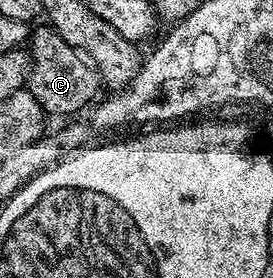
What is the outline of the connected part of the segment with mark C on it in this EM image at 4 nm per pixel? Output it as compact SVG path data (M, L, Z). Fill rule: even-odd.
M35 26L28 39L28 54L32 60L32 66L30 75L26 78L26 87L32 93L32 97L36 97L36 101L42 106L42 110L47 116L77 116L74 115L77 111L84 110L86 106L89 108L99 98L98 73L78 50L72 45L68 45L68 41L64 41L64 37L60 37L54 32L53 27L41 26Z

